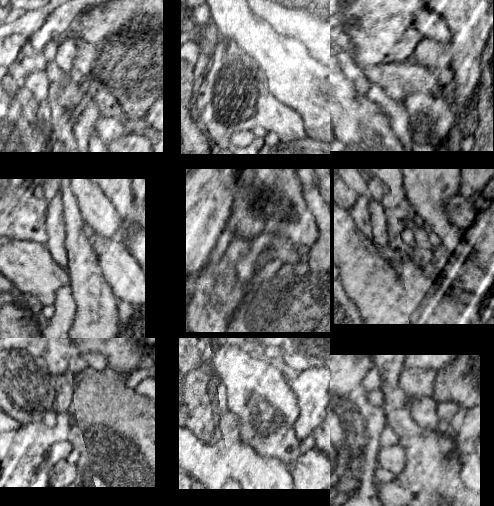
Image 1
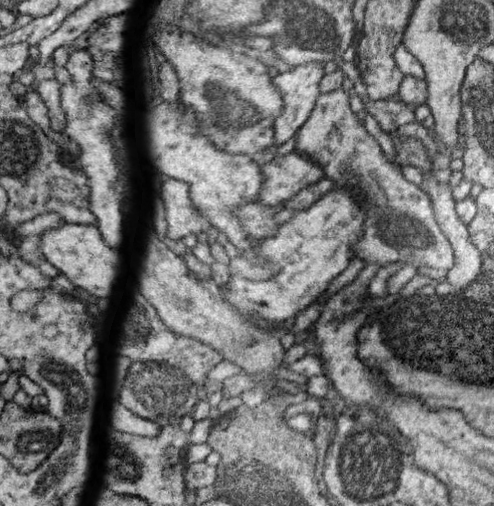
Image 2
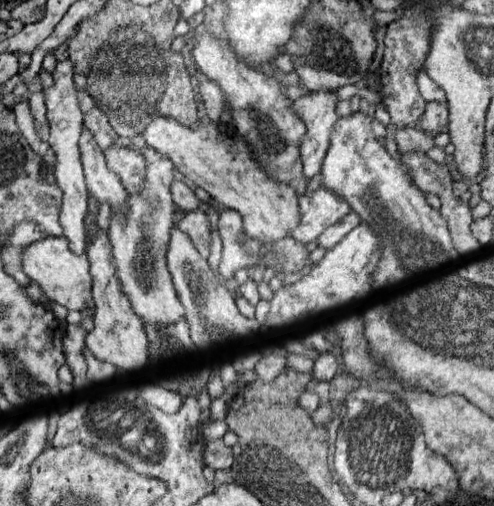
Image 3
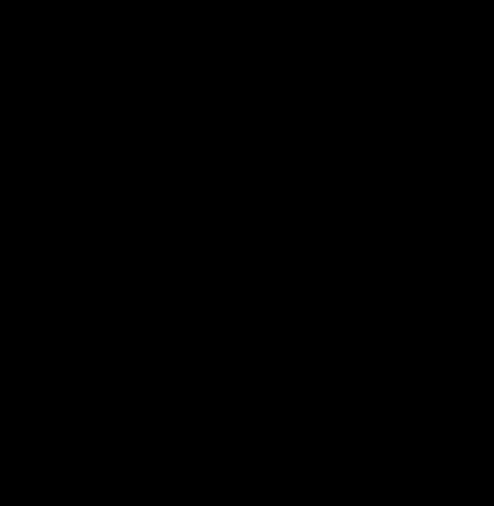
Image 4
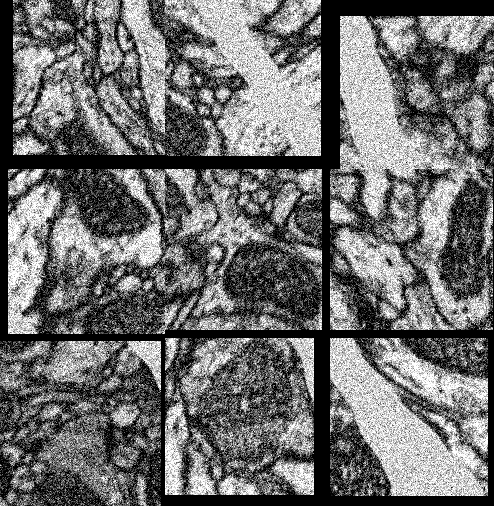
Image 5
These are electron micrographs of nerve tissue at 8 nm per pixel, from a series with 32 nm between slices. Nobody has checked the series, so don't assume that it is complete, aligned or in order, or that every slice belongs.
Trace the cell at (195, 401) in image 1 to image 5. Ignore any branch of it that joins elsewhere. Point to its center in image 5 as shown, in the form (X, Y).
(239, 381)

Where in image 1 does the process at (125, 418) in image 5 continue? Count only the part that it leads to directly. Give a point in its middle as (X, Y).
(202, 15)

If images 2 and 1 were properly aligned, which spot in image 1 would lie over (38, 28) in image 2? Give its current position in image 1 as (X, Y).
(31, 22)

